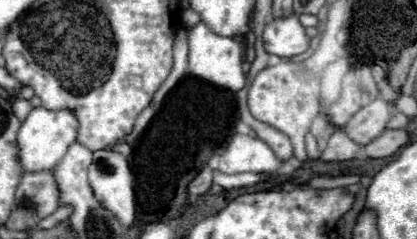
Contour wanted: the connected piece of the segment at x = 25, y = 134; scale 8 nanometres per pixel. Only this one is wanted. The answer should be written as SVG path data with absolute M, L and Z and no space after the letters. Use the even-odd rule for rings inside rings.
M34 107L26 121L22 123L18 131L18 157L20 165L24 171L44 171L44 169L54 169L58 161L66 155L66 149L76 141L78 137L78 119L70 109L60 109L52 111L46 107Z

